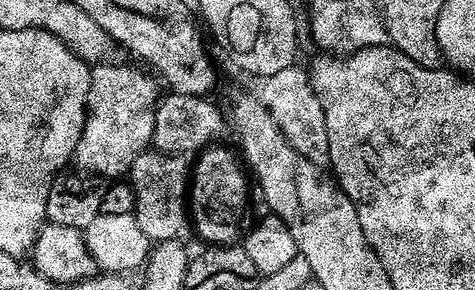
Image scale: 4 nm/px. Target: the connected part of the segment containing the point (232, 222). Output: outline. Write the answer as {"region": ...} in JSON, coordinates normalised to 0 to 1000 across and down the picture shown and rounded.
{"region":[[[444,503],[415,528],[404,566],[404,603],[396,624],[396,731],[404,748],[404,786],[417,797],[417,814],[442,848],[484,848],[501,814],[501,783],[509,772],[509,741],[518,731],[518,593],[512,555],[499,534],[491,538],[476,503]]]}

